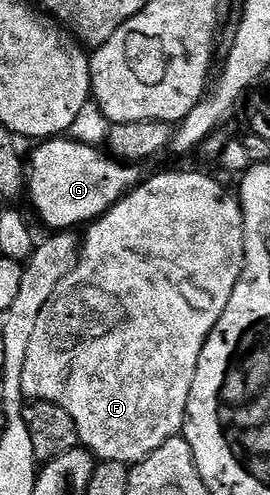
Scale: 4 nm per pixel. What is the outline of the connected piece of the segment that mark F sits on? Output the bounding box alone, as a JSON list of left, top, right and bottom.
[21,171,245,465]

